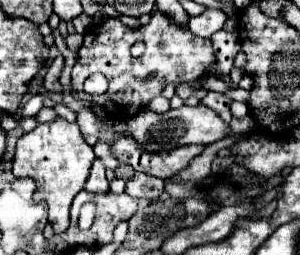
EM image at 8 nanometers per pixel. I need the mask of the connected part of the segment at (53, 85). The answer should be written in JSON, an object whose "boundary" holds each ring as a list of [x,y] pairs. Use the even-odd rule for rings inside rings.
{"boundary":[[[59,54],[59,56],[51,62],[49,72],[47,72],[45,80],[43,80],[43,86],[45,86],[49,92],[57,94],[57,96],[65,96],[65,94],[63,94],[63,88],[61,88],[61,84],[59,84],[59,72],[61,72],[61,68],[63,68],[63,56]]]}

